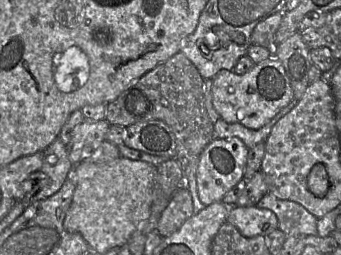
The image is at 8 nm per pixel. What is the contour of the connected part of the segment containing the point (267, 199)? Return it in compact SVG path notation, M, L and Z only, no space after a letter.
M267 192L256 205L260 208L266 208L273 211L278 218L279 229L286 235L318 235L317 231L317 219L312 213L310 213L301 204L283 200L275 197L272 193Z

